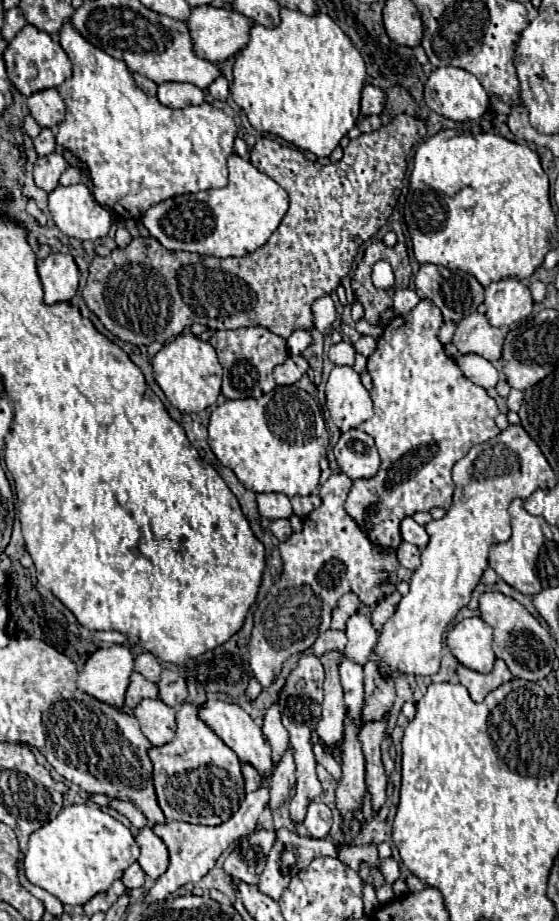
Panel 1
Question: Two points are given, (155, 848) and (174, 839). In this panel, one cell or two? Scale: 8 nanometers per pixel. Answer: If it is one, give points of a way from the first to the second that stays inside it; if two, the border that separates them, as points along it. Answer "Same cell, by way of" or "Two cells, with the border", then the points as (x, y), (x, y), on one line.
Two cells, with the border (163, 875), (169, 866), (169, 852), (166, 844), (152, 830), (152, 825)

